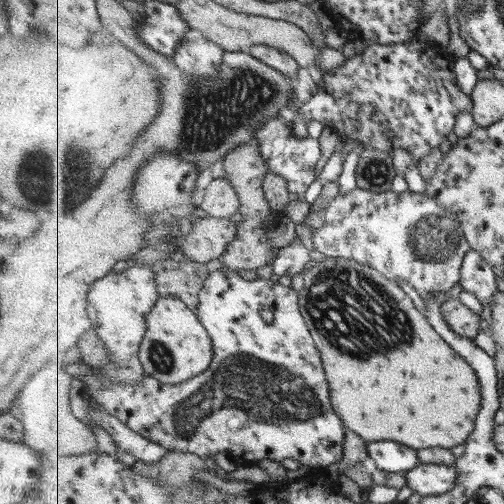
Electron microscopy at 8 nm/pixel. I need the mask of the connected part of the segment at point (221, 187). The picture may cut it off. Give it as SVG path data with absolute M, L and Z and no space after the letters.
M223 177L213 179L204 189L203 201L198 204L201 215L229 219L241 214L242 202L234 185Z

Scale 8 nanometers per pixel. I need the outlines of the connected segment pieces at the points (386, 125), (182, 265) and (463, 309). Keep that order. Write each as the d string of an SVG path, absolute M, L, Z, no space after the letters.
M415 40L407 43L371 43L359 55L355 55L346 60L341 68L334 69L333 71L326 71L325 75L317 84L317 92L304 104L300 105L298 112L300 117L306 121L322 122L325 126L331 127L337 132L340 139L359 140L361 148L364 149L379 149L383 152L391 152L393 148L402 148L404 150L411 150L415 157L423 159L425 155L431 154L433 149L437 148L439 144L445 141L447 134L454 131L457 125L457 114L461 111L471 111L473 113L473 100L471 94L465 94L457 82L457 74L454 71L456 57L448 50L447 47L440 45L430 44L423 41Z
M168 258L154 265L157 288L160 296L171 294L187 303L189 308L198 312L200 291L210 276L205 263L197 263L189 258Z
M458 298L445 301L441 306L441 313L451 328L461 336L475 339L481 334L481 317Z

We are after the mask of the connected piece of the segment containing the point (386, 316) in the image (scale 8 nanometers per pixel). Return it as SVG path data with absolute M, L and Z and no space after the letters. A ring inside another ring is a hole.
M327 256L323 262L310 266L308 271L303 273L302 279L303 286L297 291L297 294L299 294L299 312L301 312L303 318L305 318L305 324L307 324L309 332L311 332L311 338L313 338L315 344L317 344L317 350L323 352L323 368L325 368L325 376L327 376L327 382L329 382L329 400L331 400L333 410L336 410L339 416L342 417L346 428L357 432L359 436L363 437L369 443L392 440L401 444L407 444L409 448L415 448L417 451L419 449L433 447L450 449L453 448L453 446L464 444L475 430L475 418L477 418L479 410L483 408L483 402L481 402L481 400L483 400L483 394L481 394L479 376L477 376L477 372L473 370L473 366L471 366L465 358L461 358L461 356L439 336L439 332L437 332L435 327L429 322L426 313L423 314L421 310L415 308L413 300L401 290L397 281L390 280L381 272L377 272L377 270L369 266L363 266L363 264L353 259L335 259ZM313 276L317 278L317 286L313 286L313 280L311 280Z

